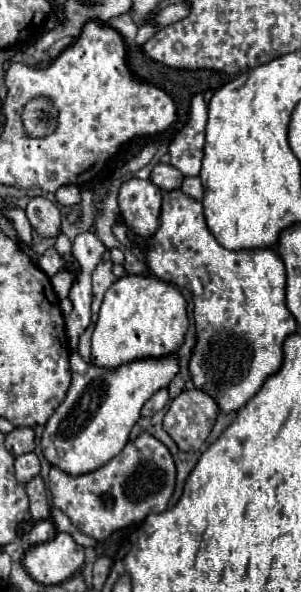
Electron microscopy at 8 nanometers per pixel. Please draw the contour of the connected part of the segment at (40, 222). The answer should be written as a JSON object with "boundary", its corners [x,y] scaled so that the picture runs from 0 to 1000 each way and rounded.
{"boundary":[[[143,331],[103,334],[83,358],[110,389],[136,402],[189,402],[203,395],[203,361],[189,345],[169,341],[163,334]]]}

